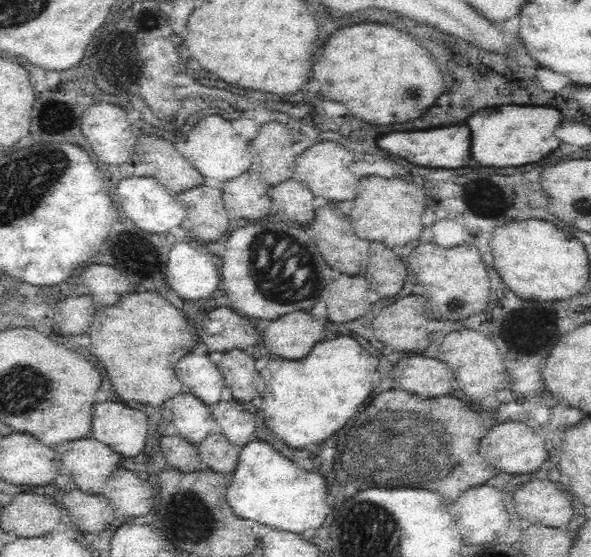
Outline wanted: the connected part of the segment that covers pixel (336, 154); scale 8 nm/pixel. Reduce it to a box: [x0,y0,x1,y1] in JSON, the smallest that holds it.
[291,139,358,205]

